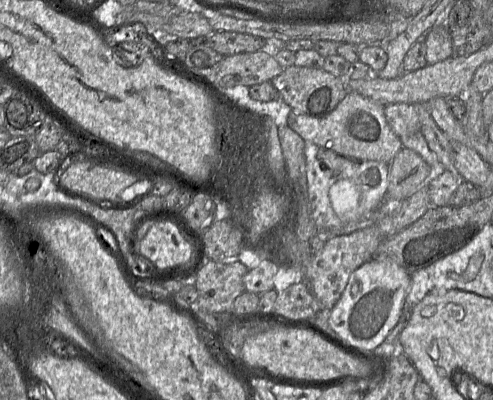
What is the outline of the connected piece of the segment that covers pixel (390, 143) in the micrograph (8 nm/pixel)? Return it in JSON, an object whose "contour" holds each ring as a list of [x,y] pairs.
{"contour":[[[349,91],[337,107],[323,118],[291,112],[287,123],[305,142],[312,142],[346,158],[390,163],[403,146],[389,126],[384,109],[385,106]]]}

